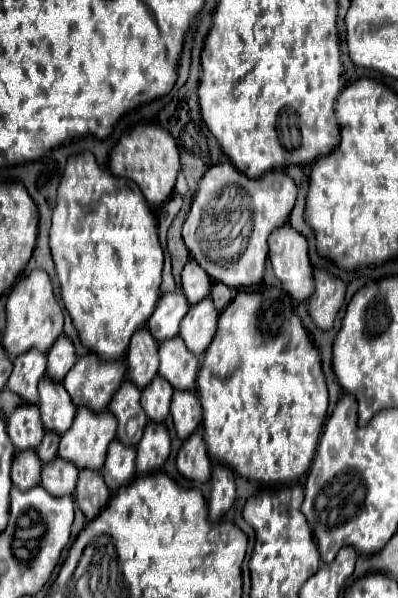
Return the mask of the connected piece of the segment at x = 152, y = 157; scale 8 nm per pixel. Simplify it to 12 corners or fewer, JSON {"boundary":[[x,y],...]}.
{"boundary":[[157,124],[123,134],[109,172],[149,206],[173,194],[179,152]]}

